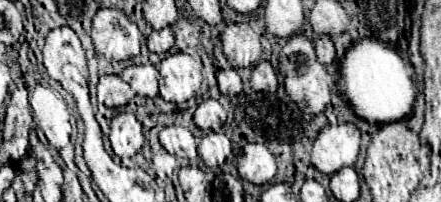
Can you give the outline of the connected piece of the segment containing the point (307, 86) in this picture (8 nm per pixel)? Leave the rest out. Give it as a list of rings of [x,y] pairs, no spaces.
[[[303,35],[289,37],[287,45],[281,49],[279,63],[285,69],[285,91],[291,97],[291,101],[295,101],[299,105],[299,109],[305,113],[313,113],[313,115],[321,113],[331,99],[331,91],[329,91],[329,83],[327,83],[327,79],[329,79],[327,69],[325,69],[325,65],[321,65],[317,61],[313,43]]]

